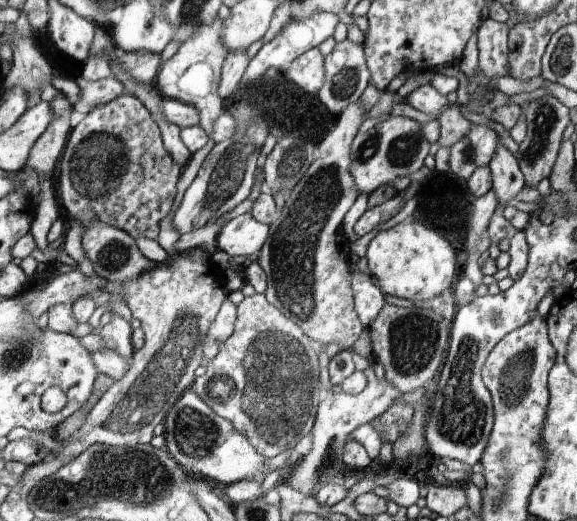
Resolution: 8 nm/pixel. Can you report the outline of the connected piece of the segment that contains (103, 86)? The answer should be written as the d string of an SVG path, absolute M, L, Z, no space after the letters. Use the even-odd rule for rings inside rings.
M108 76L93 82L79 79L77 82L80 88L80 97L72 109L82 115L90 112L94 105L112 101L126 93L123 83L116 79L116 76Z

